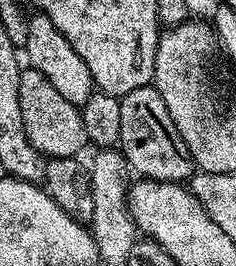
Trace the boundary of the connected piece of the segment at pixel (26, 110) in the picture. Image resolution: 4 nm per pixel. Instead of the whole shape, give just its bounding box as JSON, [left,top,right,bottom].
[18,67,88,158]

